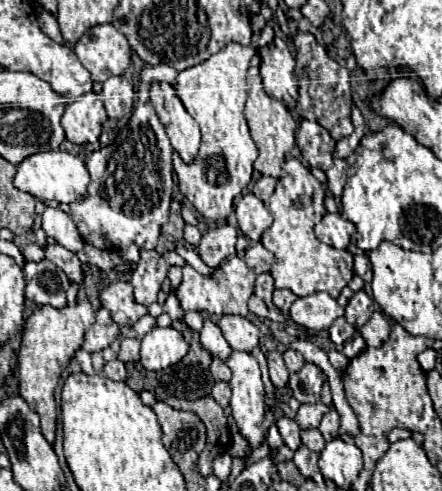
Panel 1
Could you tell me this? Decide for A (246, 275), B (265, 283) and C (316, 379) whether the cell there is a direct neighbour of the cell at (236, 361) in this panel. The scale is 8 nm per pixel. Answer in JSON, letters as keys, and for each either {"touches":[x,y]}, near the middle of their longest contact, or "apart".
{"A":"apart","B":"apart","C":"apart"}

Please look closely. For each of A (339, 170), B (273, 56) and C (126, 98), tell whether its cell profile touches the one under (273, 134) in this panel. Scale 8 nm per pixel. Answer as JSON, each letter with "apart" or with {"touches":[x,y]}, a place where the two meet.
{"A":"apart","B":{"touches":[269,94]},"C":"apart"}

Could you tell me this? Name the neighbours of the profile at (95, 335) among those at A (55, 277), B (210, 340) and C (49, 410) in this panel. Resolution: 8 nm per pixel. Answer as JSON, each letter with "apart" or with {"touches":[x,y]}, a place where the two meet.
{"A":"apart","B":"apart","C":{"touches":[87,329]}}

